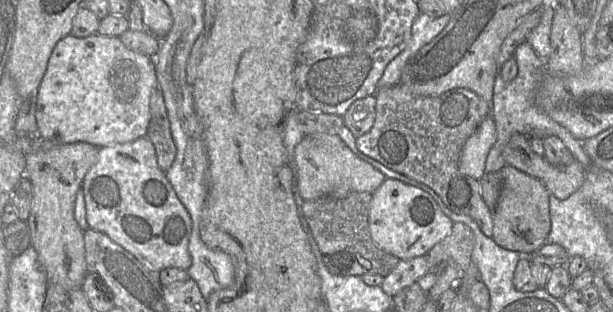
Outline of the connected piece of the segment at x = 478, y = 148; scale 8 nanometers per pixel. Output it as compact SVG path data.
M487 115L465 142L459 158L459 171L480 180L485 175L486 159L495 142L495 121Z

